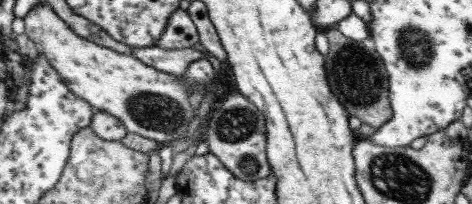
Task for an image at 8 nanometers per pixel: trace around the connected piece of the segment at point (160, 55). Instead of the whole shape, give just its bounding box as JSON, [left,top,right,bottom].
[133,46,205,75]

